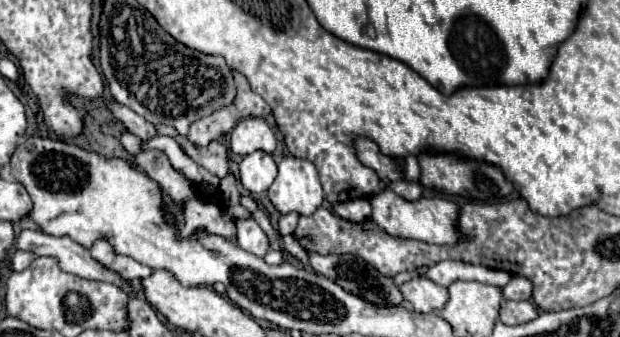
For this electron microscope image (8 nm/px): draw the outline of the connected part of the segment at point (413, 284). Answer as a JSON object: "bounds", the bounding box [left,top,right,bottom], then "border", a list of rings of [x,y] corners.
{"bounds":[400,277,448,313],"border":[[[414,277],[400,287],[404,299],[420,313],[440,311],[448,301],[448,289],[428,277]]]}

